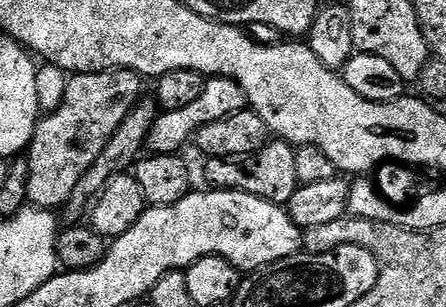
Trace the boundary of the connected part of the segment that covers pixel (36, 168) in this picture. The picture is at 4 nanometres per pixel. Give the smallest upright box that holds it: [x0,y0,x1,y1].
[26,69,141,210]

